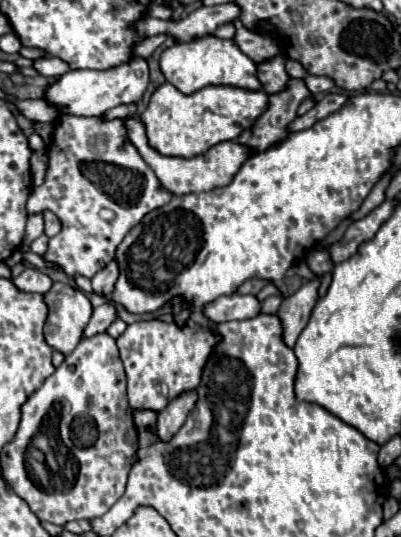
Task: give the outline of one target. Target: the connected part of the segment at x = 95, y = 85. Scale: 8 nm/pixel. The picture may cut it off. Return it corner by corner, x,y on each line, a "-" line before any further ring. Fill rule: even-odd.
133,58
129,64
119,64
117,68
107,68
105,72
81,70
81,72
67,72
55,84
49,86
45,98
51,104
57,104
59,110
75,116
101,116
109,108
119,104
139,102
143,92
149,84
149,66
143,58

